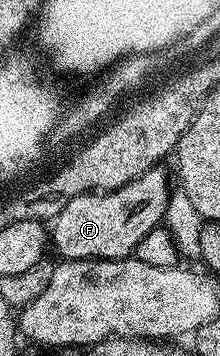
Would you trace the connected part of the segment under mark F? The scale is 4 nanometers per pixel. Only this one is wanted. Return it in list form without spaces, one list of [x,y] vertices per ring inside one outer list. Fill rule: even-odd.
[[[156,167],[116,189],[77,195],[65,203],[50,226],[50,244],[65,261],[130,257],[150,232],[164,224],[172,192],[166,171]]]

